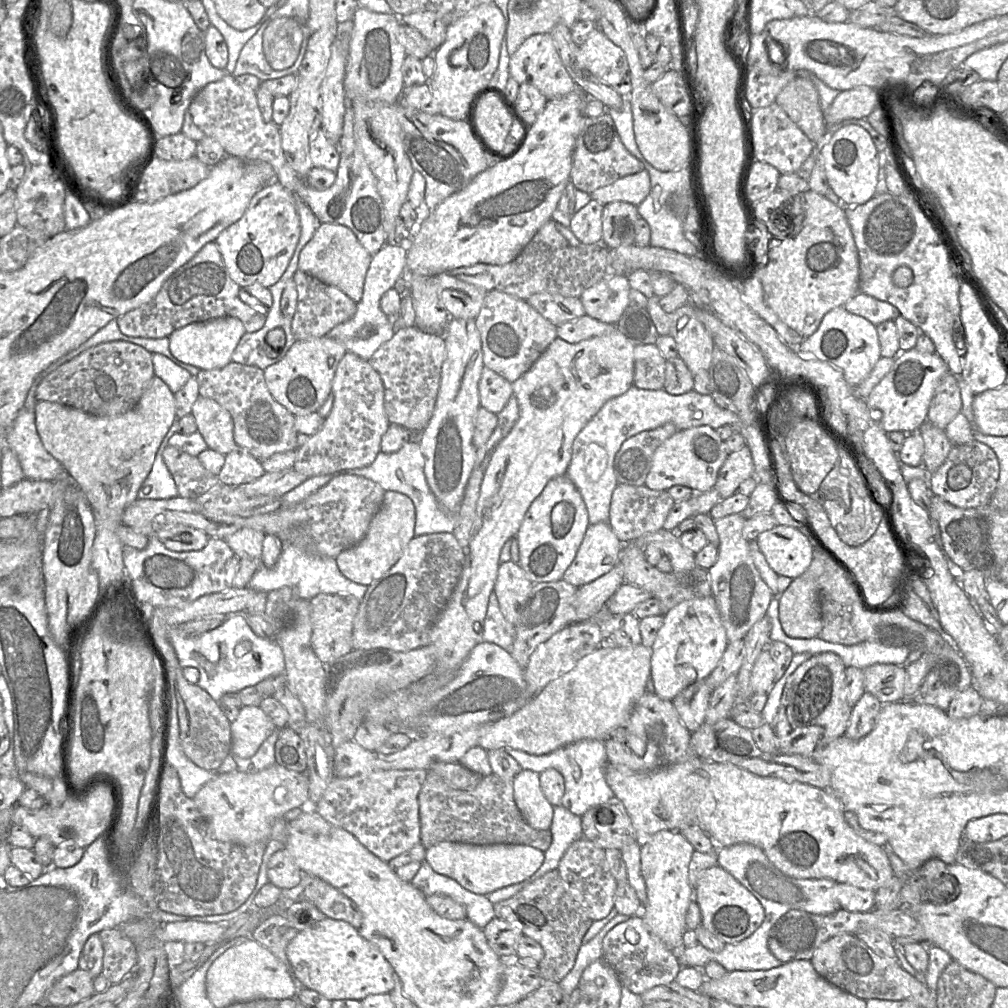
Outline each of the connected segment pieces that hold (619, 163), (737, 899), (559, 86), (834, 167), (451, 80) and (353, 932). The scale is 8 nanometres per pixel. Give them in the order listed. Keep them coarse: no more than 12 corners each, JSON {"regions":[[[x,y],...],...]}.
{"regions":[[[607,111],[585,118],[570,181],[590,195],[643,164]],[[718,864],[694,888],[701,925],[724,944],[763,923],[759,900]],[[550,33],[510,55],[509,76],[547,100],[580,90]],[[864,128],[817,147],[829,187],[848,206],[875,196],[879,152]],[[494,2],[447,26],[428,80],[462,120],[495,73],[506,22]],[[347,922],[289,943],[291,973],[330,1001],[390,994],[397,975]]]}

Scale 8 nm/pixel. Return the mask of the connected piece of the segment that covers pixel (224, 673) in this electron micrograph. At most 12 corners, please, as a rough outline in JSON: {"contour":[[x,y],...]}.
{"contour":[[242,613],[198,636],[177,626],[180,666],[217,702],[285,673],[275,639]]}

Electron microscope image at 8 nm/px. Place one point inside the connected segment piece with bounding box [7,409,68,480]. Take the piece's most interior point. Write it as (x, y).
(22, 437)

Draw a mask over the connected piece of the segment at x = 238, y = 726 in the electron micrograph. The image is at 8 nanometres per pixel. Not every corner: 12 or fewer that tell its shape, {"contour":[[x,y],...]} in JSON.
{"contour":[[259,706],[231,723],[231,753],[251,758],[275,729]]}

